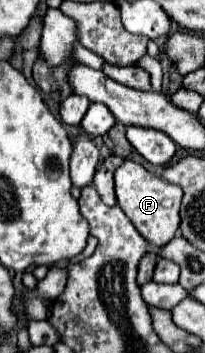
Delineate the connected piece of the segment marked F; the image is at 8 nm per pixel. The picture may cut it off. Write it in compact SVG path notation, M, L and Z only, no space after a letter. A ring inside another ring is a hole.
M124 161L116 169L116 197L120 209L130 217L138 233L154 247L164 247L168 241L176 237L178 225L180 225L180 201L182 201L182 189L178 185L172 185L150 171L146 171L142 165L134 161Z

